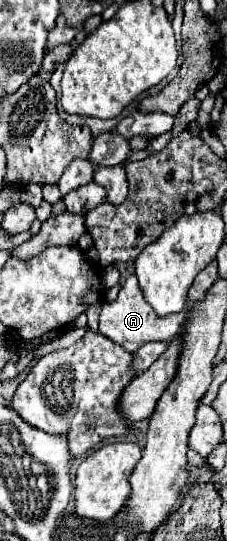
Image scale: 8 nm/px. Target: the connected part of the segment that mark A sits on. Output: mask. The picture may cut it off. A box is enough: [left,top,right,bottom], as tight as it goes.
[99,275,185,353]

